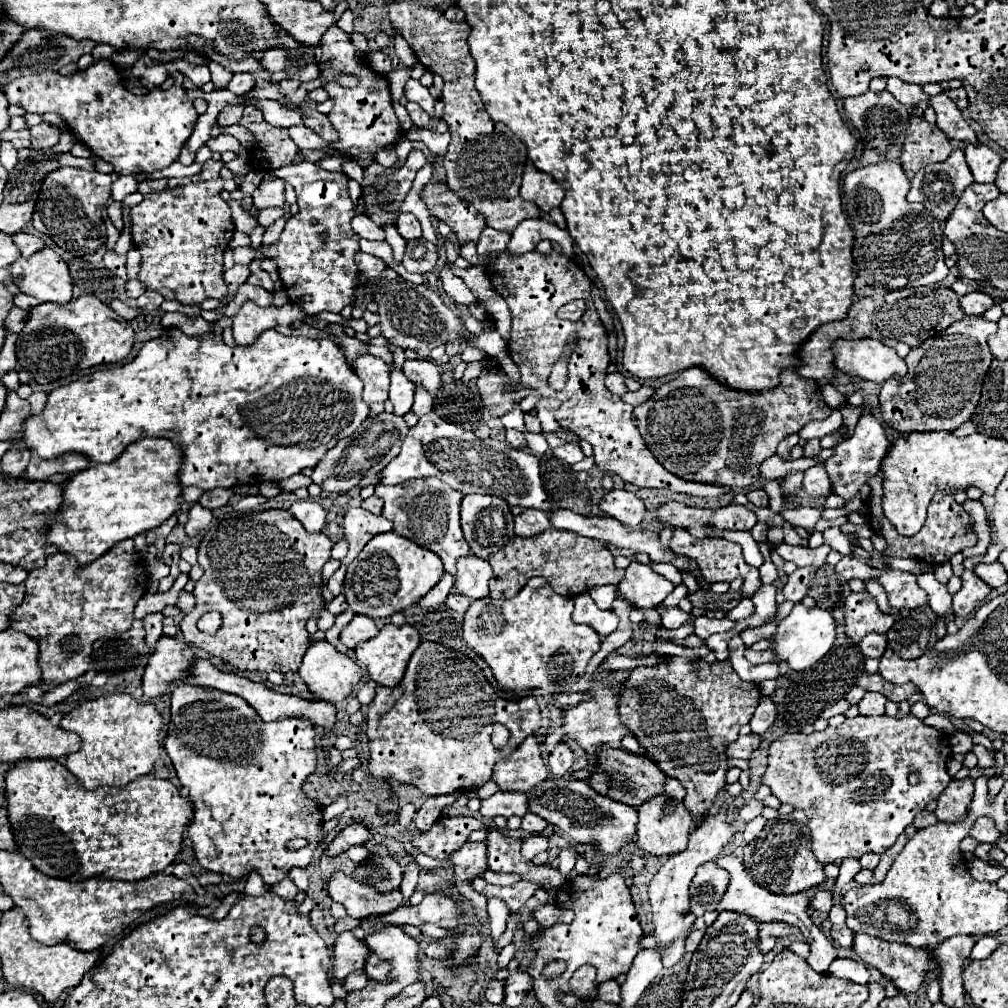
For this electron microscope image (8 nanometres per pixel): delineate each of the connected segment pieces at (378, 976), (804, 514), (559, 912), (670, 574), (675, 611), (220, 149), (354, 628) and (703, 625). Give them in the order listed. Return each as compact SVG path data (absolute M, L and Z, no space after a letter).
M374 953L368 957L368 961L366 961L366 967L364 967L364 971L366 971L366 975L370 977L370 979L374 979L374 981L380 981L380 983L388 983L390 981L390 971L392 971L392 965L388 963L388 961L382 961L382 959L378 959Z
M796 507L796 509L784 509L780 515L790 525L798 525L798 527L814 531L814 523L818 521L814 511L818 511L818 509L814 509L814 507Z
M550 903L538 905L538 907L532 911L532 915L536 917L536 921L538 921L542 927L554 925L556 921L560 921L560 923L572 923L572 917L574 917L572 909L558 909L558 907L550 905Z
M652 563L650 567L652 567L656 573L660 573L662 577L666 577L668 581L672 581L674 587L682 585L682 573L680 573L674 565L668 565L668 563Z
M672 607L672 609L668 609L668 611L662 613L662 625L666 629L678 629L686 619L690 619L690 613L680 611L678 607Z
M218 135L216 139L210 139L208 143L206 143L212 151L216 151L216 153L224 153L224 151L234 151L236 155L250 155L248 153L248 149L246 147L242 147L232 135Z
M354 615L352 623L346 625L340 633L340 641L348 647L348 649L354 649L358 643L362 641L368 641L372 637L376 637L380 629L374 625L372 619L364 617L364 615Z
M696 617L694 619L694 629L696 629L696 635L700 639L706 639L710 637L712 633L724 633L724 631L730 631L734 629L734 621L730 619L710 619L710 617Z

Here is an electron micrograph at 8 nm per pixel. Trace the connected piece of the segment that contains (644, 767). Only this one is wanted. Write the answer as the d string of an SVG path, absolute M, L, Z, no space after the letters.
M608 747L604 749L604 753L600 753L600 767L588 779L590 787L600 795L606 795L620 803L628 803L632 807L640 807L644 801L660 795L664 791L664 781L666 781L666 775L648 757L640 757L624 749L608 749Z

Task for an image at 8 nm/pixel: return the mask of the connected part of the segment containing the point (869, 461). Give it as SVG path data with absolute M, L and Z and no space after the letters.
M872 413L862 415L858 425L856 425L854 435L848 441L842 441L840 445L836 445L834 455L824 463L826 471L830 475L834 493L840 495L846 501L850 497L858 495L860 485L864 485L872 475L876 475L880 471L880 463L882 463L886 451L888 451L888 439L884 435L884 429L882 429L880 421Z

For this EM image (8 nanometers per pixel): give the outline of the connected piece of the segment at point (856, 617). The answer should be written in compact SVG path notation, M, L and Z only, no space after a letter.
M864 589L860 593L850 593L844 603L844 619L846 619L846 635L858 645L864 635L868 633L886 633L894 617L884 615L876 599Z

